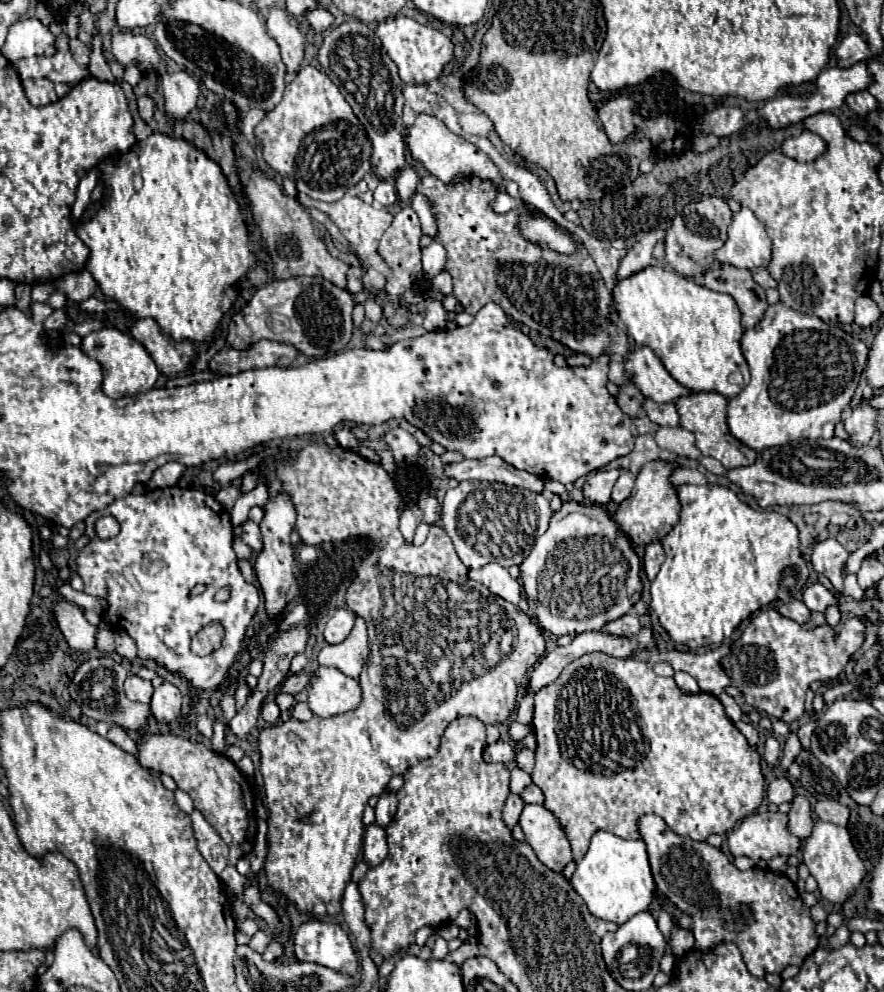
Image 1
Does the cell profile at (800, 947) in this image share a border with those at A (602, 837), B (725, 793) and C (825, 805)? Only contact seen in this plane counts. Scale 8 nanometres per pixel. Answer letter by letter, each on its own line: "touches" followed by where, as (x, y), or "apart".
A: touches (649, 864)
B: touches (667, 826)
C: apart

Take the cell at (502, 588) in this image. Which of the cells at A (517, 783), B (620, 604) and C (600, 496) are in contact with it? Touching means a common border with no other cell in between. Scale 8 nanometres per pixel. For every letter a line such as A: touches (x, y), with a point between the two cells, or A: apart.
A: apart
B: touches (521, 586)
C: apart

